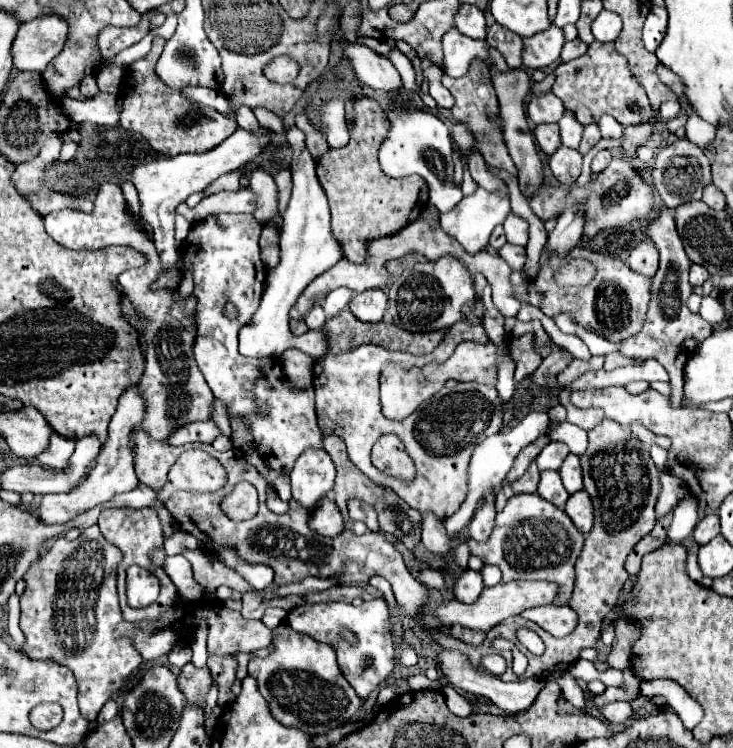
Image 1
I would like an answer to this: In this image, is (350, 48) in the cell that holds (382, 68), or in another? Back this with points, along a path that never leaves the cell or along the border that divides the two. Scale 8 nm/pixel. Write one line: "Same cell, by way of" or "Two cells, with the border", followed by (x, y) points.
Same cell, by way of (364, 64)

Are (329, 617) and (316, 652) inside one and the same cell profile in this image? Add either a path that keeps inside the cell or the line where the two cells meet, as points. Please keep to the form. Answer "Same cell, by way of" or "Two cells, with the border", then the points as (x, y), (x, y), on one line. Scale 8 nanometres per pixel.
Two cells, with the border (286, 621), (295, 631), (307, 633), (315, 641), (329, 644), (335, 650), (340, 672), (343, 673), (343, 677), (346, 679)

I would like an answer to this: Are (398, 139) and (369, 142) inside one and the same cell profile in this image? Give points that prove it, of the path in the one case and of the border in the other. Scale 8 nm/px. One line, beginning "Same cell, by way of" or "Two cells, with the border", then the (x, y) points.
Two cells, with the border (384, 107), (384, 112), (391, 122), (391, 128), (386, 141), (380, 146), (378, 152), (381, 169), (392, 178), (403, 178), (417, 174)

